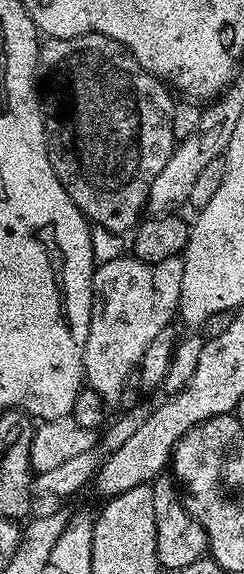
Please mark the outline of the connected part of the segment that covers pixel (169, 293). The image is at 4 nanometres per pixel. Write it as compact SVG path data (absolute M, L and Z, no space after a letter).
M126 254L94 271L93 313L85 343L85 379L106 405L119 404L120 392L138 371L147 346L151 346L159 330L174 323L178 315L179 290L183 286L183 264L181 256L148 264Z

